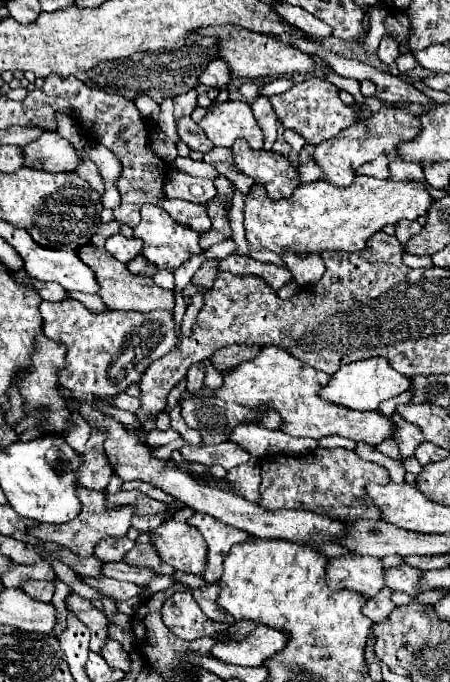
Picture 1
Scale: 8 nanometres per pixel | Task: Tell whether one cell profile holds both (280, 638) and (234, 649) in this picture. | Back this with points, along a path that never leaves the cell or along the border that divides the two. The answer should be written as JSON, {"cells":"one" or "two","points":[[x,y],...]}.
{"cells":"one","points":[[246,654]]}

